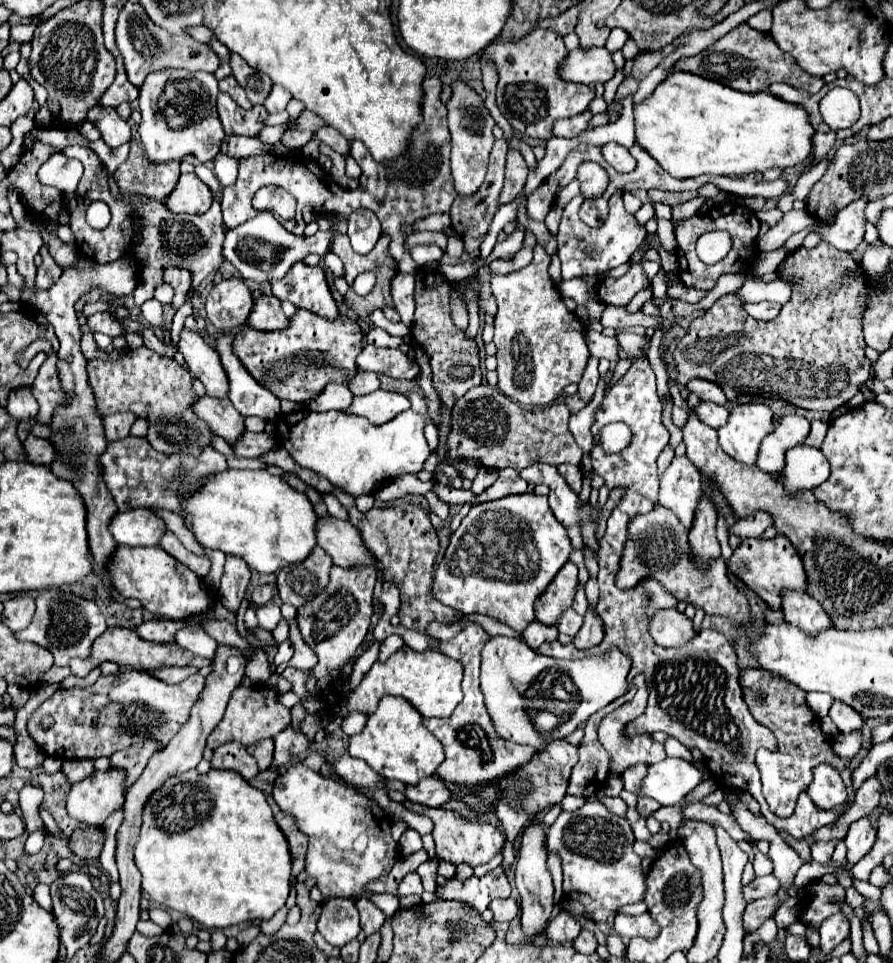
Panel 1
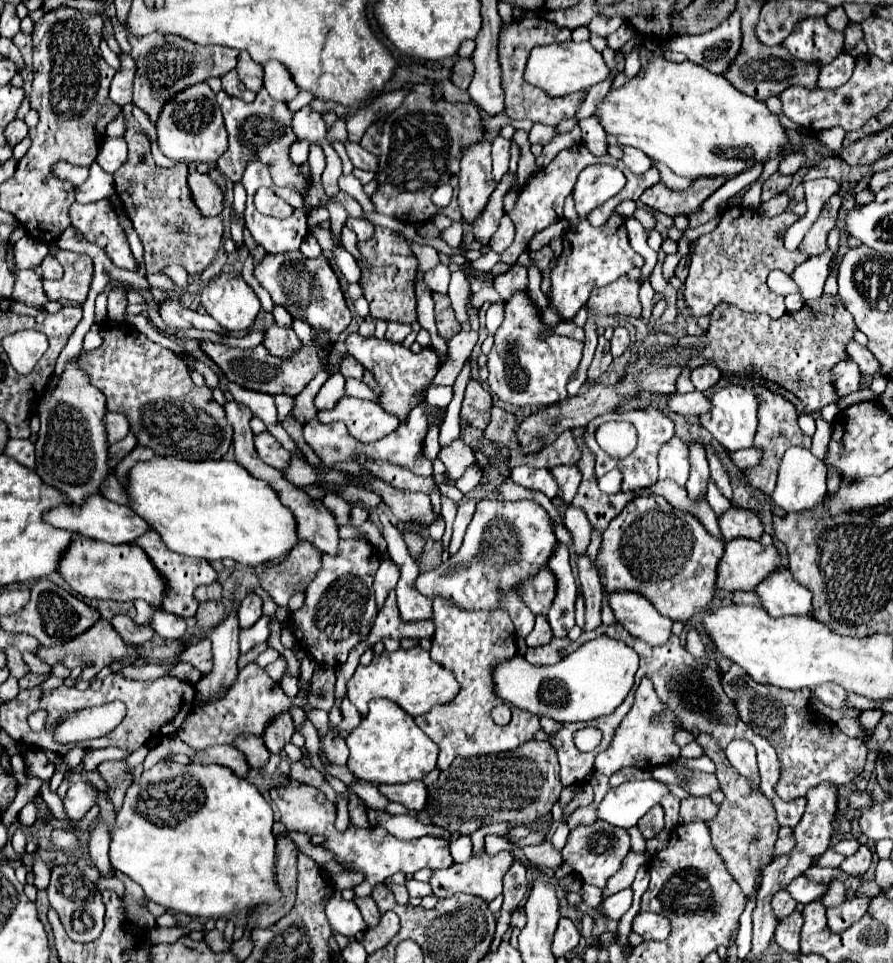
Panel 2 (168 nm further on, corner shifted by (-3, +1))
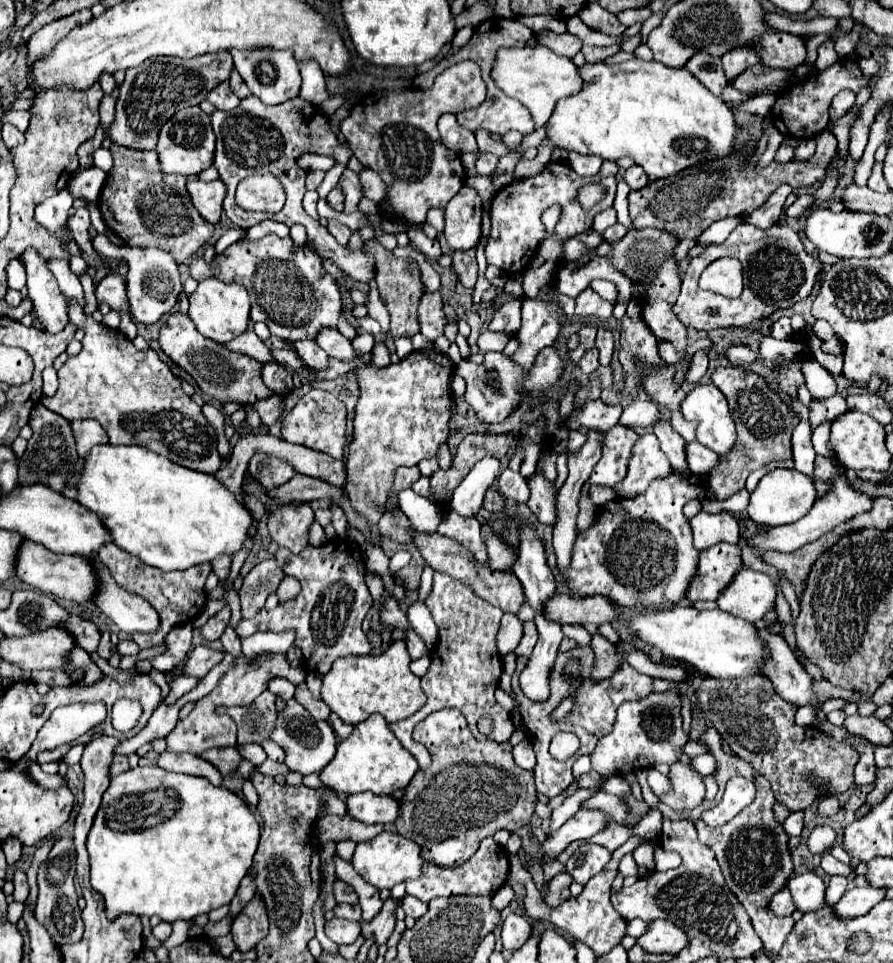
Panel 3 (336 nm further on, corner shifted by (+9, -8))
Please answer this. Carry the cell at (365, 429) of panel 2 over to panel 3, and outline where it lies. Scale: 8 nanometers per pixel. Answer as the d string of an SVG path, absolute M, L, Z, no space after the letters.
M312 388L308 394L304 394L298 404L288 412L288 416L282 420L282 438L292 444L302 444L318 452L326 452L334 458L344 458L344 448L348 444L346 440L346 406L340 402L332 392Z

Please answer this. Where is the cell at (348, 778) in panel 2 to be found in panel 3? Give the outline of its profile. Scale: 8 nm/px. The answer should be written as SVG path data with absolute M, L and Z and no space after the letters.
M266 760L258 770L260 770L262 774L270 774L270 776L278 776L278 774L286 776L286 774L292 772L286 764L278 764L278 762L272 762L272 760Z

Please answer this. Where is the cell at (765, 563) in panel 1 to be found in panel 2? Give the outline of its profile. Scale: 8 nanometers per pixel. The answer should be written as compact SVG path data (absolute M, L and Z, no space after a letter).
M734 539L726 543L718 563L716 587L726 591L754 591L754 587L780 567L780 555L774 545L764 547L754 539Z

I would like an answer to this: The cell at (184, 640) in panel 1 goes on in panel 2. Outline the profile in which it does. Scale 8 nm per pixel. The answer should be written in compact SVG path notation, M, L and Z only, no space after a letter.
M156 607L148 623L154 627L154 631L164 639L182 639L186 635L186 621L174 613L164 611L162 607Z

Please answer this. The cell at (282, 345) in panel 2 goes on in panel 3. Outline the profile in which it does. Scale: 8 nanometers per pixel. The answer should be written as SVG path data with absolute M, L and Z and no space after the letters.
M278 362L262 364L262 380L268 388L272 388L280 396L288 396L294 390L292 374L286 368L282 368Z

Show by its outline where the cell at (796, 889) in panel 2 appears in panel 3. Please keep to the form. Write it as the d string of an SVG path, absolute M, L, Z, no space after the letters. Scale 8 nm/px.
M814 872L790 878L786 888L792 894L792 902L796 904L796 910L800 910L804 914L816 912L816 910L822 910L828 906L826 904L826 884Z

